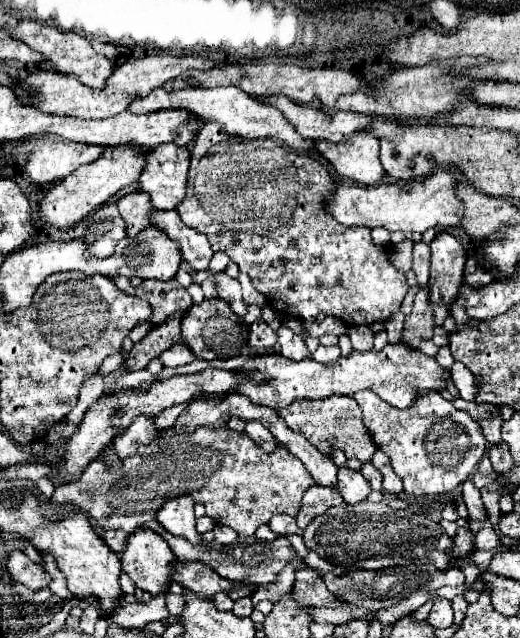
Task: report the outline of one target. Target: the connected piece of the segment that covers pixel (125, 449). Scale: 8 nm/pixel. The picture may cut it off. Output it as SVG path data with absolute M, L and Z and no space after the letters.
M137 416L137 420L113 442L113 450L117 450L117 454L121 454L121 458L133 456L133 452L137 452L137 448L141 444L153 442L153 438L157 438L159 430L153 426L149 416Z

